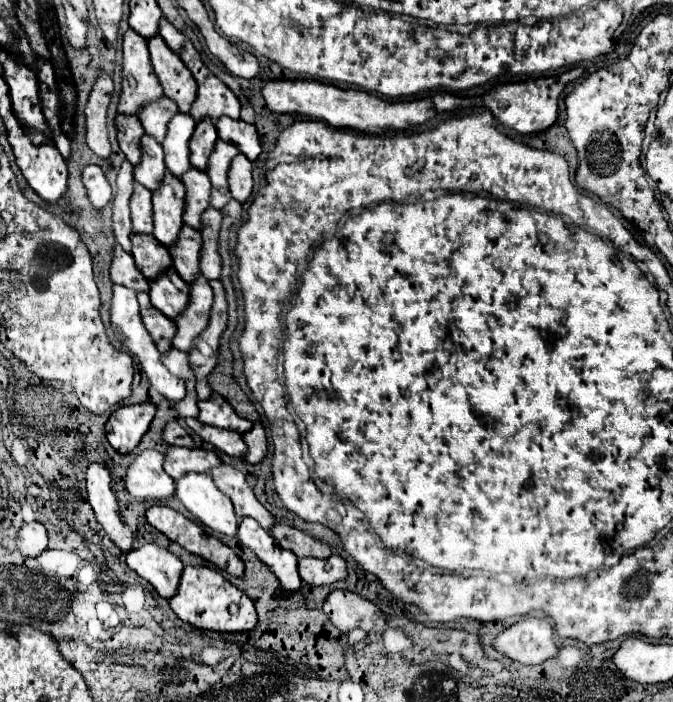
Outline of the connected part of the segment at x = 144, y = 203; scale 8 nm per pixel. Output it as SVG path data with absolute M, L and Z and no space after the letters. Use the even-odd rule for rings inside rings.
M135 184L135 196L131 198L133 232L153 234L153 200L151 192L141 184Z

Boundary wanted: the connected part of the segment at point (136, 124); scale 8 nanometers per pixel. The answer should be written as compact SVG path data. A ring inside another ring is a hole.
M117 114L115 126L117 126L117 138L119 138L121 150L125 152L127 160L133 166L137 166L141 162L141 138L145 134L139 118L137 116Z

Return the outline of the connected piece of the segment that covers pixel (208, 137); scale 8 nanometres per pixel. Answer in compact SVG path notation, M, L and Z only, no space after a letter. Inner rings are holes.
M203 120L197 124L193 136L191 136L191 164L205 172L207 170L207 162L209 162L209 156L215 148L215 142L217 142L217 130L213 126L211 120Z

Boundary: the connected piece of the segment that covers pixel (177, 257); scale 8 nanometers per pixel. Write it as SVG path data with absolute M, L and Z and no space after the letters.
M183 226L183 232L179 236L179 244L175 244L175 252L171 252L173 268L183 276L187 284L193 284L199 276L199 258L201 258L203 238L199 230L193 230L191 226Z

